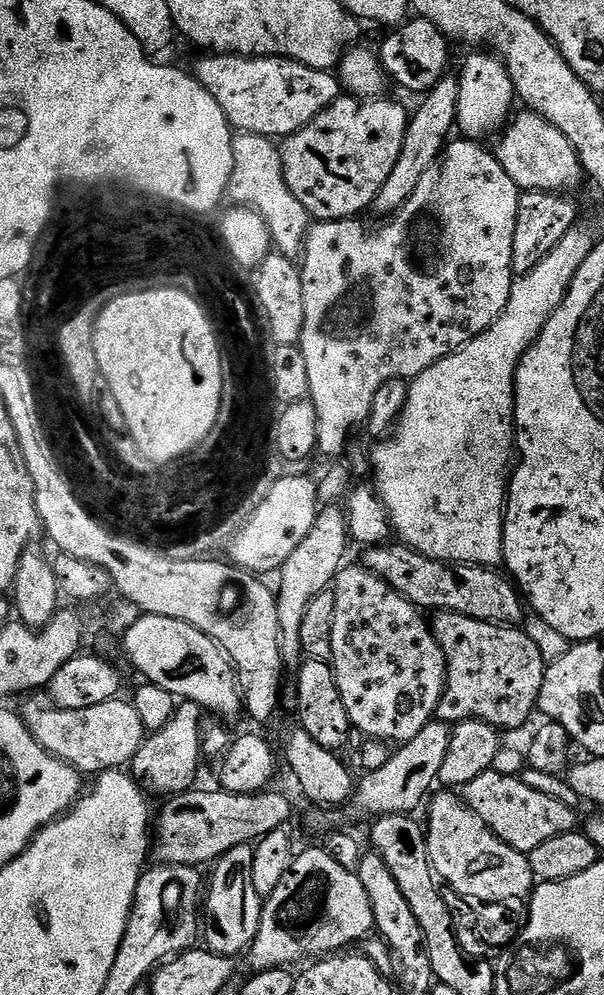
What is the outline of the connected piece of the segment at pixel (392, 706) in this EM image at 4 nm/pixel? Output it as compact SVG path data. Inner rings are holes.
M351 563L341 567L340 573L336 575L334 581L334 591L336 594L336 602L334 604L334 650L332 651L330 661L332 676L336 680L338 694L342 698L342 706L348 715L347 723L351 725L355 731L357 728L357 730L364 735L364 738L371 738L373 741L387 742L392 746L408 744L414 738L418 738L422 726L426 726L436 716L436 707L440 705L444 688L448 684L446 654L442 652L442 646L438 644L438 638L433 634L429 621L421 609L411 604L402 594L398 594L398 590L394 590L394 586L390 586L390 582L386 582L378 574L374 574L370 569L361 566L359 563L356 563L357 565L350 564Z

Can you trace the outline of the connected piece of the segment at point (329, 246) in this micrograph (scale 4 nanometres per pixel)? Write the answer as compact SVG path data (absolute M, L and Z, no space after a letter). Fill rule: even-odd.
M476 138L453 139L445 147L436 165L426 174L422 174L422 182L418 182L418 190L404 203L395 214L381 219L381 224L373 228L367 228L363 219L353 218L350 220L322 220L313 223L308 230L308 237L304 243L304 255L300 277L302 278L302 298L306 301L306 322L302 326L302 338L299 347L302 350L302 358L306 358L306 366L310 374L308 383L308 396L310 397L320 426L318 428L318 452L324 456L345 455L350 443L352 428L356 428L367 421L370 410L374 406L374 394L378 394L378 386L390 382L390 378L407 380L416 379L418 374L430 370L434 362L446 358L452 352L457 352L463 344L469 344L475 336L481 336L488 327L496 321L506 310L506 302L510 302L510 290L514 273L512 271L512 259L514 258L514 226L518 222L518 202L520 201L521 188L506 174L502 162L496 156L491 147L483 148L481 141ZM423 216L429 216L436 223L436 245L433 246L433 256L416 256L416 236L412 233L412 227Z

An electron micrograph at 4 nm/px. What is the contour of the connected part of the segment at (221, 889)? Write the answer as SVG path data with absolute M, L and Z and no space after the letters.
M252 844L234 846L234 850L221 856L211 869L212 880L210 876L206 888L206 907L202 912L202 940L209 952L229 951L228 943L236 936L236 920L256 922L260 919L264 900L254 888L254 856L255 847Z

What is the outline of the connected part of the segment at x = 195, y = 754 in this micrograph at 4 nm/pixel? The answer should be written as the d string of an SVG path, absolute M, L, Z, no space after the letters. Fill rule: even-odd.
M185 700L177 703L174 714L157 732L145 735L138 754L134 754L130 765L130 772L138 781L145 793L153 797L164 796L171 798L189 791L200 772L202 761L202 744L200 734L202 731L202 709L200 705Z

